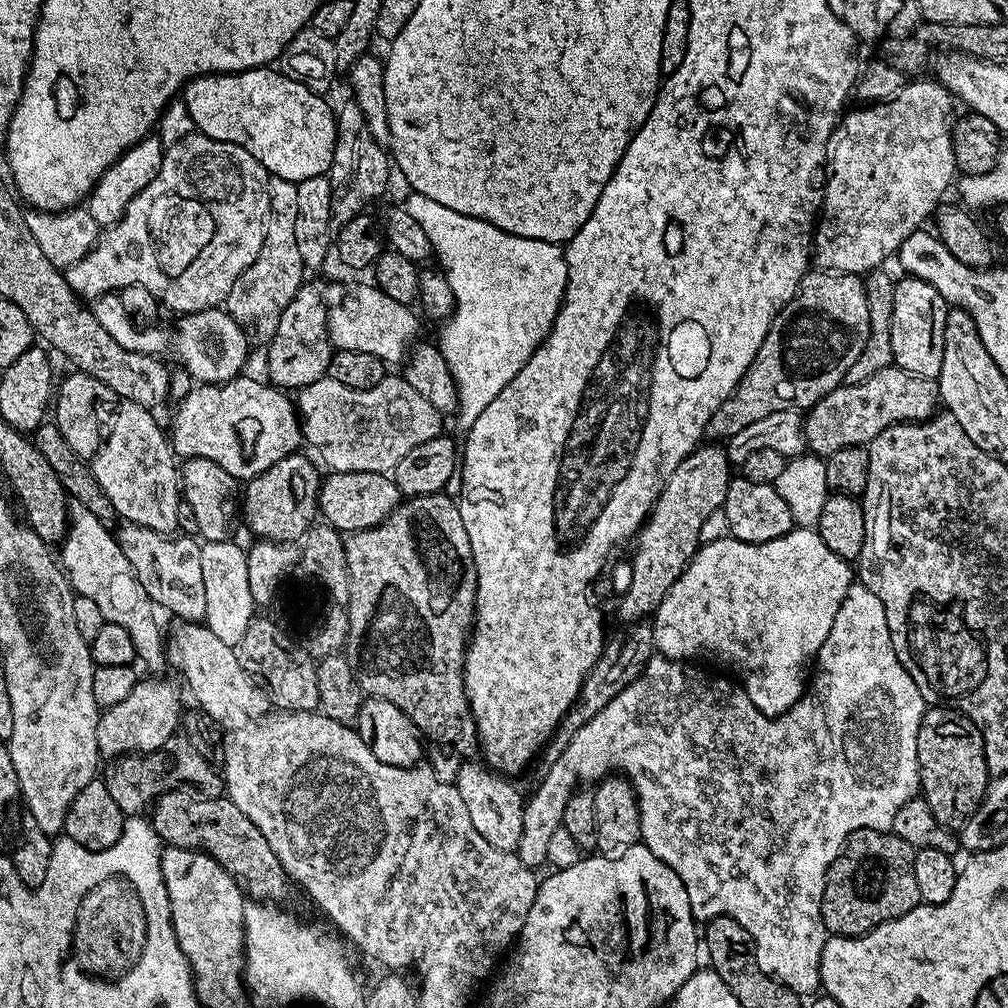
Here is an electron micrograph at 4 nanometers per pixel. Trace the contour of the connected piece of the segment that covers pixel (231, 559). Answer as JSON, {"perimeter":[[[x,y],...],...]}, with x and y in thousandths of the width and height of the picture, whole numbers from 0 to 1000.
{"perimeter":[[[229,535],[208,537],[199,543],[200,578],[204,581],[204,609],[201,618],[220,637],[237,641],[244,625],[255,610],[256,600],[248,587],[248,576],[245,568],[246,549],[240,543],[230,540]]]}

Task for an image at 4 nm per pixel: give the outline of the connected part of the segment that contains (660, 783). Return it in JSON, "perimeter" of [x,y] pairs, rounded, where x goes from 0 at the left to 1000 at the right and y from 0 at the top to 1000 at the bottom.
{"perimeter":[[[846,577],[841,583],[839,593],[835,597],[835,601],[831,601],[831,609],[827,609],[827,621],[823,621],[823,629],[819,629],[819,637],[815,637],[815,641],[812,645],[812,649],[808,652],[808,670],[805,672],[804,678],[801,680],[797,692],[787,700],[782,706],[777,706],[774,710],[761,710],[751,704],[744,696],[744,692],[738,687],[737,682],[733,678],[727,677],[725,679],[722,675],[705,675],[698,667],[693,667],[692,664],[687,663],[686,658],[676,657],[673,655],[666,655],[663,651],[656,651],[649,649],[645,652],[643,659],[639,666],[631,675],[625,677],[620,684],[605,696],[593,705],[585,715],[581,716],[579,720],[571,728],[569,728],[568,735],[565,736],[557,750],[552,756],[542,762],[540,767],[540,775],[532,782],[532,787],[529,788],[520,800],[520,822],[518,823],[518,831],[516,832],[516,839],[514,848],[518,856],[526,862],[535,862],[535,857],[538,858],[542,853],[542,835],[546,835],[546,827],[550,827],[552,821],[557,820],[560,816],[560,805],[563,802],[565,795],[568,793],[569,787],[567,785],[571,782],[571,777],[574,774],[587,774],[586,776],[594,776],[608,768],[614,768],[623,773],[627,777],[627,782],[631,786],[631,795],[633,796],[633,804],[635,805],[635,831],[640,841],[644,841],[651,850],[657,855],[661,855],[661,859],[665,859],[669,863],[669,867],[673,867],[673,871],[677,871],[677,879],[681,879],[681,887],[685,891],[685,899],[687,900],[687,907],[691,914],[701,915],[709,913],[712,909],[723,909],[728,911],[728,915],[732,915],[736,919],[740,919],[740,923],[744,927],[746,936],[750,942],[750,953],[752,958],[761,968],[765,968],[773,976],[779,976],[785,984],[791,986],[799,986],[798,984],[809,985],[814,979],[813,974],[813,951],[815,950],[815,942],[817,941],[817,934],[819,932],[819,922],[817,920],[817,913],[813,909],[813,900],[815,899],[815,887],[819,879],[819,867],[821,860],[827,855],[827,851],[831,851],[831,847],[837,842],[837,836],[841,833],[841,829],[845,825],[850,825],[856,821],[863,823],[871,823],[872,825],[879,825],[884,822],[887,815],[887,808],[891,808],[891,804],[899,796],[910,793],[913,786],[913,761],[911,760],[911,720],[915,716],[917,707],[919,705],[919,695],[916,687],[911,685],[911,681],[907,677],[907,673],[903,673],[903,669],[899,669],[899,665],[895,661],[895,657],[891,657],[891,649],[887,649],[887,641],[883,637],[883,621],[879,621],[879,605],[875,605],[875,597],[871,597],[871,593],[867,593],[867,589],[863,589],[863,585],[859,585],[859,581],[852,577]]]}

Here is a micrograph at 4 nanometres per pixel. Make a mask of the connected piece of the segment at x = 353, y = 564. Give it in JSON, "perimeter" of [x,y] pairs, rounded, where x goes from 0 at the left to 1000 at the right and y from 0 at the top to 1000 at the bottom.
{"perimeter":[[[432,488],[422,492],[407,492],[398,495],[395,503],[373,524],[364,524],[358,528],[350,528],[344,533],[341,541],[343,546],[343,562],[347,569],[347,585],[345,586],[345,638],[343,650],[347,661],[357,679],[357,686],[366,691],[383,696],[391,696],[411,720],[415,720],[418,730],[433,738],[441,738],[444,742],[453,742],[460,752],[468,752],[474,746],[472,717],[462,692],[460,684],[460,648],[466,634],[466,624],[474,602],[474,580],[470,550],[466,546],[466,530],[462,530],[460,515],[456,509],[456,501],[447,491]]]}

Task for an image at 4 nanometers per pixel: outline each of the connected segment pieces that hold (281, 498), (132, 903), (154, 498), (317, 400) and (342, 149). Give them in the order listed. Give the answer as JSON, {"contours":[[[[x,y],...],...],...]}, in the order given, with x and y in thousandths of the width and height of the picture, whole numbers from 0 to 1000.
{"contours":[[[[291,450],[283,456],[272,458],[268,466],[245,477],[243,484],[246,485],[242,488],[240,510],[242,506],[242,516],[251,528],[251,533],[258,536],[294,538],[311,523],[315,512],[319,468],[298,451]]],[[[110,867],[81,891],[80,898],[77,899],[77,909],[81,909],[83,905],[89,905],[87,899],[91,899],[91,905],[99,905],[99,919],[79,919],[81,933],[83,929],[87,933],[87,938],[81,938],[81,940],[89,948],[89,954],[93,958],[89,960],[85,956],[78,956],[81,958],[80,964],[83,969],[89,970],[90,974],[115,978],[135,962],[147,938],[147,915],[143,905],[145,901],[143,893],[135,877],[129,879],[127,875],[123,875],[121,867],[117,869]]],[[[139,401],[118,402],[111,426],[106,426],[99,445],[89,457],[97,482],[109,494],[120,517],[145,522],[154,528],[171,530],[176,527],[177,498],[181,495],[177,456],[168,434],[159,426],[152,410]]],[[[382,372],[375,383],[348,385],[324,375],[308,379],[293,390],[292,400],[300,418],[300,433],[317,447],[330,468],[388,469],[411,442],[427,438],[441,428],[441,414],[411,387],[400,372]]],[[[345,101],[341,108],[332,112],[334,139],[327,170],[327,178],[334,199],[341,201],[341,214],[348,216],[360,211],[368,198],[373,198],[381,190],[391,167],[387,162],[387,151],[376,143],[363,123],[363,116],[352,101]]]]}

